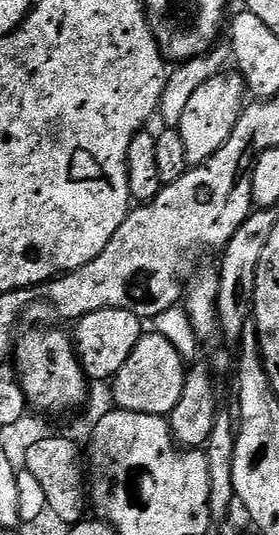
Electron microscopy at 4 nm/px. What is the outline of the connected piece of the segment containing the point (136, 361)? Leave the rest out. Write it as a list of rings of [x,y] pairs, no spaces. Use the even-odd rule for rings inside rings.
[[[147,331],[140,338],[140,342],[136,342],[136,350],[128,354],[128,362],[124,362],[124,366],[120,366],[120,370],[114,375],[113,403],[136,414],[169,417],[176,402],[180,402],[180,394],[184,394],[187,371],[187,361],[182,359],[172,342],[158,331]]]

